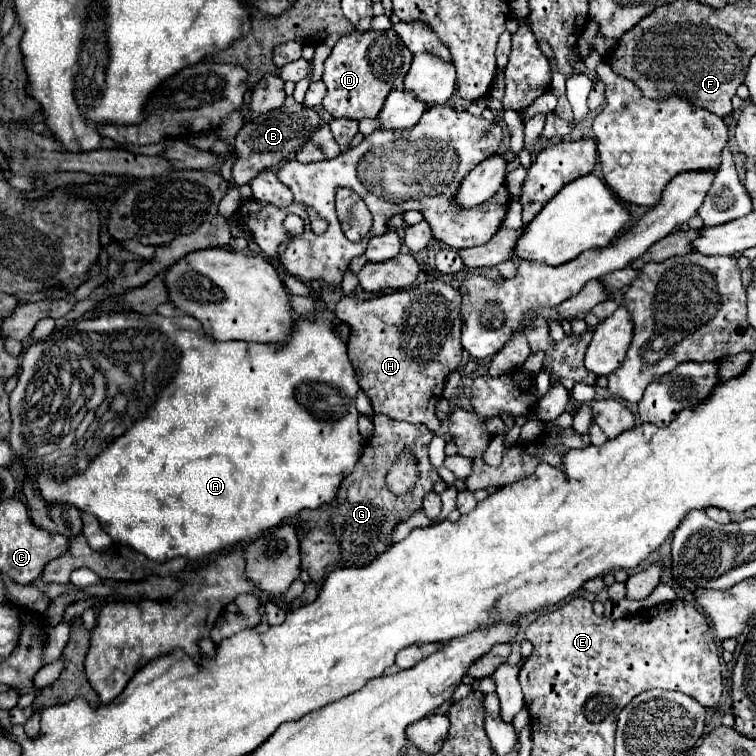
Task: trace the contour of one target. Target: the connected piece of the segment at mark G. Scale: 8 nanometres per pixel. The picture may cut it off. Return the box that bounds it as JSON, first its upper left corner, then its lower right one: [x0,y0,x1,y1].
[300,416,442,590]

